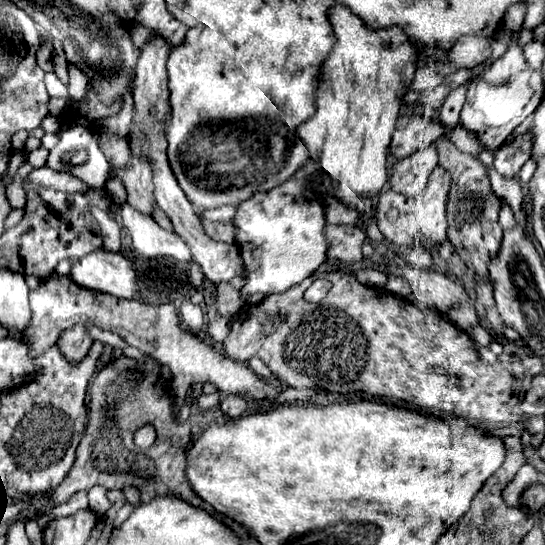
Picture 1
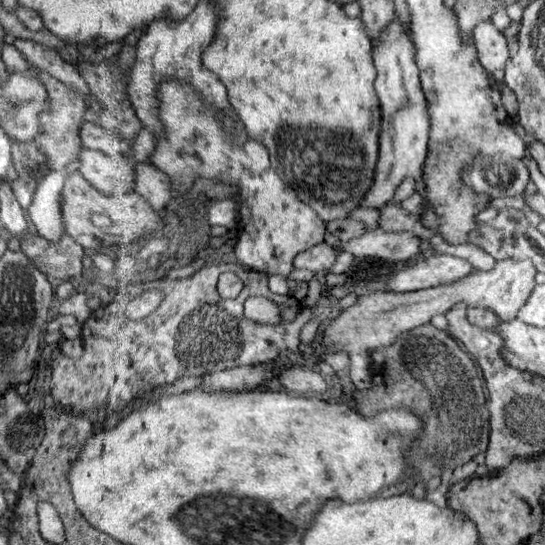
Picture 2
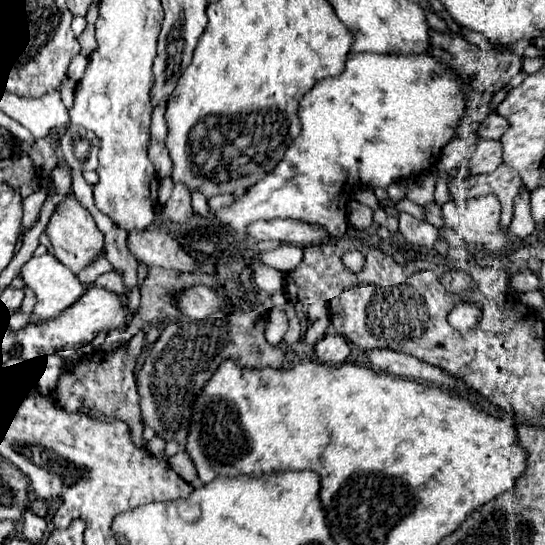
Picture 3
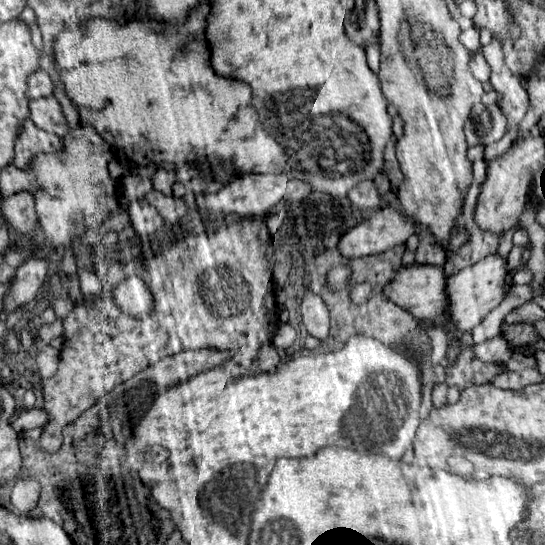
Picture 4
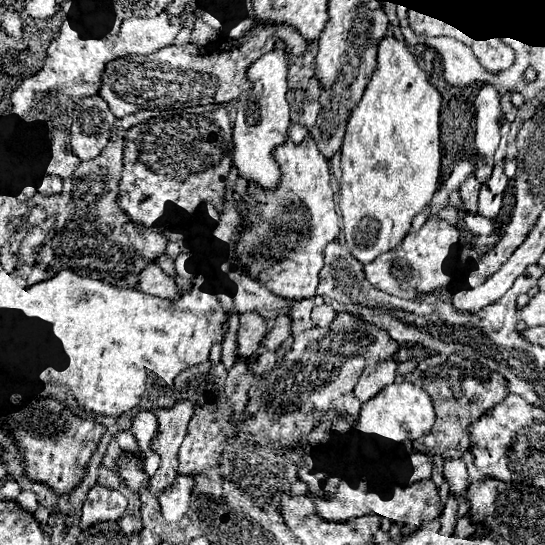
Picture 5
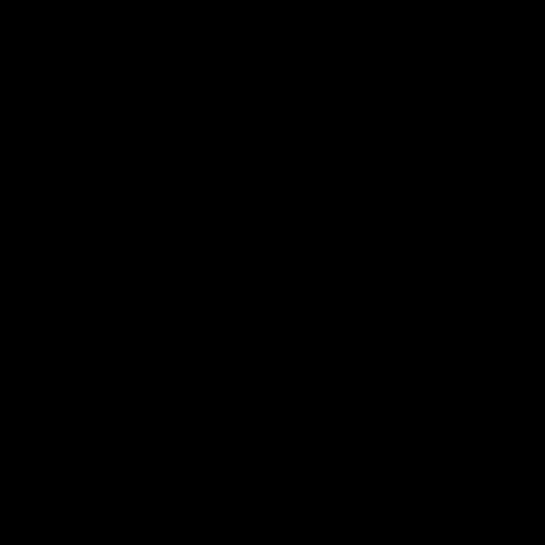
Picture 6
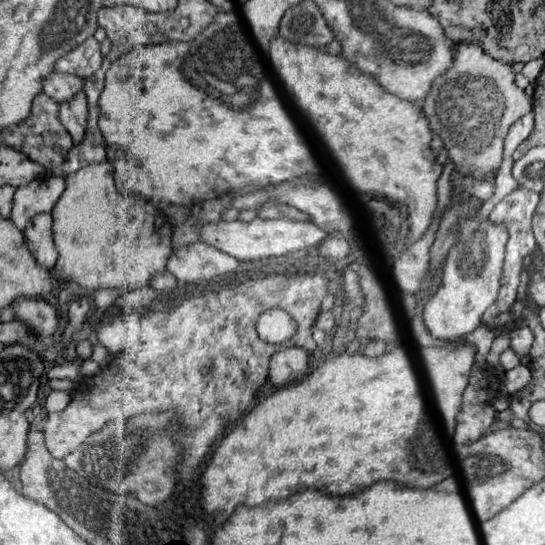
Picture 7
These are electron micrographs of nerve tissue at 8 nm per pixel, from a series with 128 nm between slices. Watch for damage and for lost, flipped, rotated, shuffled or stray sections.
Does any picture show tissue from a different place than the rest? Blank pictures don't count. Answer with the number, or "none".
5

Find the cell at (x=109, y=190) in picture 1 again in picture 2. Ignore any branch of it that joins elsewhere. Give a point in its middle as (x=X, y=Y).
(x=402, y=146)

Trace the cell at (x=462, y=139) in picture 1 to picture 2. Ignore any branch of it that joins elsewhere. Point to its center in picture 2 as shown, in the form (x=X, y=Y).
(x=30, y=166)

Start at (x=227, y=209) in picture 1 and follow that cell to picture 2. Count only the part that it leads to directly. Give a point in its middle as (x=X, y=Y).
(x=368, y=216)

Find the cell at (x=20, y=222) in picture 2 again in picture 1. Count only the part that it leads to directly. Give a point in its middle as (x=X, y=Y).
(x=510, y=158)

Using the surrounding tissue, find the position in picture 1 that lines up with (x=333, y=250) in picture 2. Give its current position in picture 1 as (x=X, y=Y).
(x=207, y=258)

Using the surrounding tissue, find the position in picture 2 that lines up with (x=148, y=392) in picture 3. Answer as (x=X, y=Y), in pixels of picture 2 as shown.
(x=479, y=405)

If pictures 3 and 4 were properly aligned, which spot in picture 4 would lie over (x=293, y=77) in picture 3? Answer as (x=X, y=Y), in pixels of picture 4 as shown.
(x=251, y=55)

